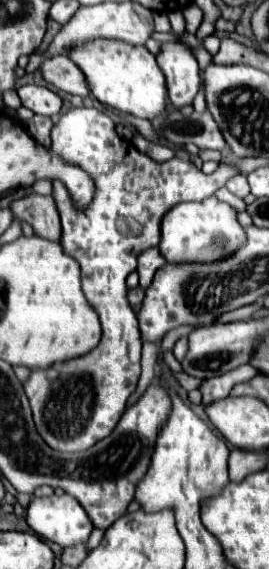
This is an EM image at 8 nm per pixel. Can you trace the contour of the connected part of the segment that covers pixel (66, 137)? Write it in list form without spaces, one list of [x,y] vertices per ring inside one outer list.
[[[76,107],[60,117],[60,121],[52,129],[52,149],[66,161],[78,165],[84,169],[92,181],[94,181],[94,197],[88,207],[78,209],[66,191],[66,185],[62,181],[54,181],[54,201],[62,219],[62,239],[60,245],[64,245],[64,253],[74,257],[80,263],[82,271],[82,291],[92,305],[92,309],[98,313],[100,325],[102,325],[102,339],[96,349],[90,353],[56,363],[50,369],[34,369],[24,383],[24,391],[30,399],[30,407],[34,413],[34,423],[42,439],[56,451],[74,453],[74,451],[86,451],[88,447],[96,445],[100,439],[108,437],[116,423],[120,421],[126,403],[130,395],[136,391],[138,377],[140,377],[140,351],[142,351],[142,337],[138,329],[136,313],[128,305],[128,289],[126,289],[126,277],[136,269],[138,253],[158,247],[160,243],[160,221],[168,209],[172,209],[178,203],[184,201],[202,201],[210,195],[214,195],[220,187],[226,185],[228,179],[240,175],[238,167],[230,163],[220,163],[218,169],[212,175],[204,175],[200,169],[196,169],[190,161],[182,159],[170,159],[164,163],[156,163],[150,157],[136,151],[136,147],[130,141],[124,141],[114,131],[114,121],[110,115],[98,109],[86,109]]]

